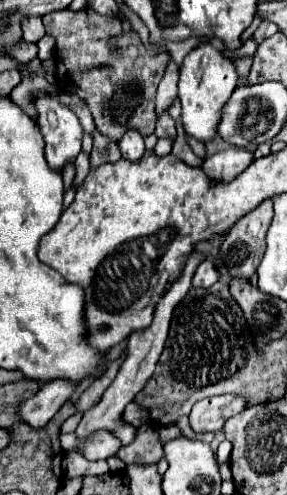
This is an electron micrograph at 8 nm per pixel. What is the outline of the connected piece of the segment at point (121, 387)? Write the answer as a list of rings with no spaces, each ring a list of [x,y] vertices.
[[[199,253],[189,255],[189,261],[187,261],[187,265],[185,265],[185,269],[183,269],[183,275],[171,285],[169,293],[165,293],[165,297],[157,303],[153,323],[151,323],[149,327],[139,329],[139,331],[133,331],[133,333],[129,335],[127,359],[125,359],[125,363],[121,365],[121,369],[119,369],[119,373],[117,373],[117,377],[115,377],[115,381],[113,381],[113,383],[107,387],[107,391],[103,393],[101,401],[83,413],[81,423],[79,423],[77,431],[75,431],[79,441],[85,441],[89,435],[93,435],[95,431],[101,431],[101,429],[113,433],[121,443],[133,441],[133,437],[135,437],[135,427],[123,421],[123,411],[125,411],[125,407],[135,399],[135,395],[145,387],[145,383],[149,381],[149,377],[153,375],[155,365],[157,365],[157,361],[159,361],[159,355],[161,355],[161,351],[163,351],[165,339],[167,339],[167,331],[169,331],[169,323],[171,323],[173,309],[175,309],[175,305],[181,301],[181,297],[189,291],[193,273],[195,273],[197,265],[201,263],[201,259],[203,259],[203,255],[199,255]]]

